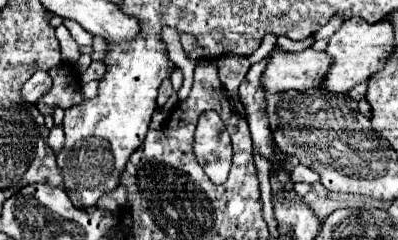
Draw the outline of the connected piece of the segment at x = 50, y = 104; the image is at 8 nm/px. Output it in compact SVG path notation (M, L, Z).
M61 61L61 65L57 65L55 69L47 71L53 87L47 91L47 95L43 95L35 107L43 113L43 115L53 115L53 111L57 107L61 109L69 109L71 105L79 105L83 103L83 91L81 91L81 83L79 83L79 71L73 63Z

